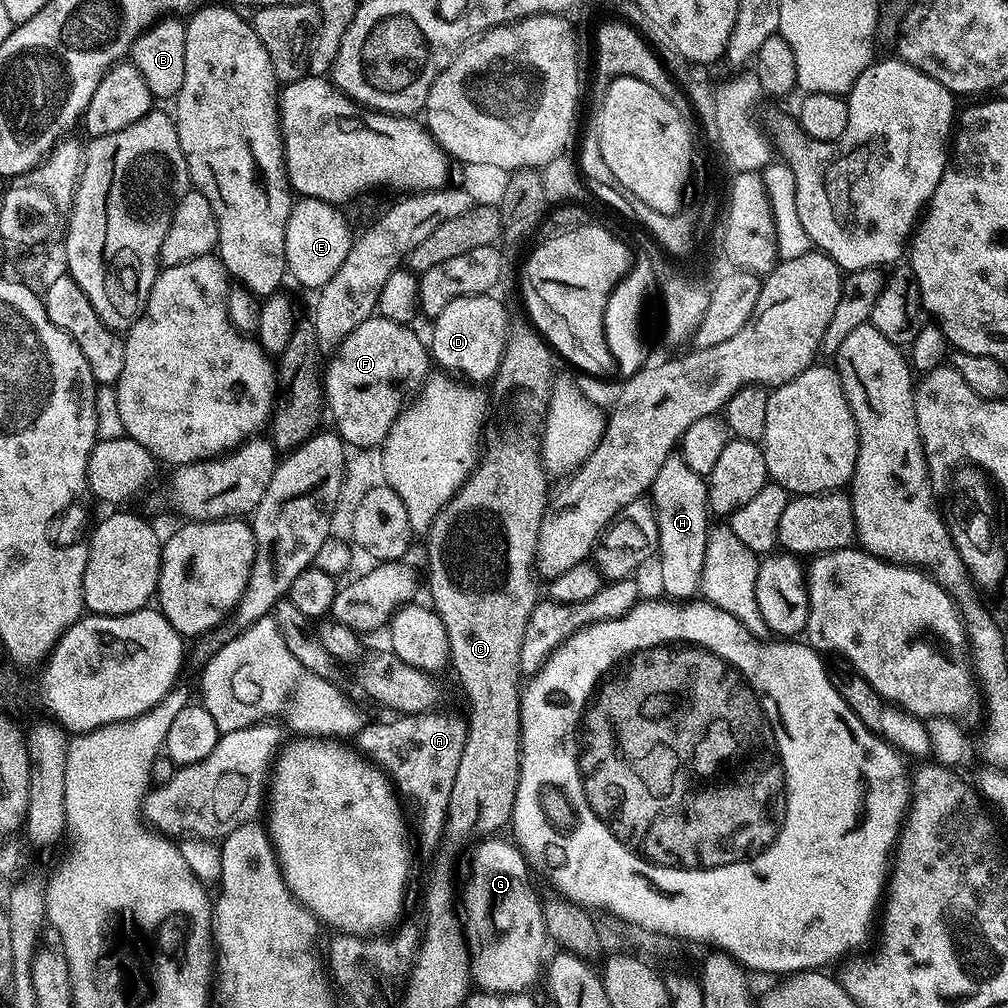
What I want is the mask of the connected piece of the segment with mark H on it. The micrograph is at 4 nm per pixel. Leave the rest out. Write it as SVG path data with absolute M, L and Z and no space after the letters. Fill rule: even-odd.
M669 455L654 478L650 489L650 503L658 522L658 561L663 595L678 601L692 598L700 591L700 575L706 558L710 509L708 482L686 466L683 456Z

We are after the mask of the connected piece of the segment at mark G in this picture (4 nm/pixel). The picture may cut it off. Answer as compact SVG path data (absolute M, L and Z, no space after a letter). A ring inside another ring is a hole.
M484 838L475 845L476 853L472 856L472 873L468 876L468 885L462 888L462 919L464 922L464 932L468 938L468 953L472 958L472 983L477 989L483 990L485 993L493 994L511 994L513 992L524 992L536 980L536 975L541 975L542 961L544 956L544 944L549 943L548 931L546 930L546 922L544 921L544 905L541 897L536 897L536 892L532 889L533 877L530 875L528 861L524 855L516 847L515 843L504 840L496 840L500 838Z

